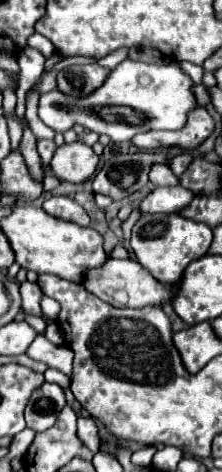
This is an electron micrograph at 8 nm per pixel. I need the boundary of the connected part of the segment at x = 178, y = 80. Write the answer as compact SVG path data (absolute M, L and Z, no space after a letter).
M127 58L111 70L105 84L101 84L97 92L91 92L85 98L65 96L59 90L45 92L39 100L39 118L45 126L55 130L57 146L63 142L63 132L71 130L75 124L97 134L107 134L111 142L121 144L129 142L139 132L183 128L187 112L197 106L191 86L191 78L179 68L177 62L145 64Z

